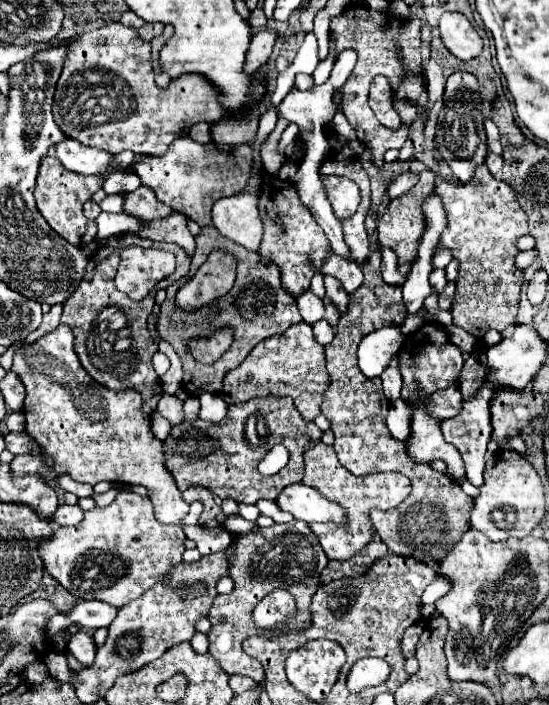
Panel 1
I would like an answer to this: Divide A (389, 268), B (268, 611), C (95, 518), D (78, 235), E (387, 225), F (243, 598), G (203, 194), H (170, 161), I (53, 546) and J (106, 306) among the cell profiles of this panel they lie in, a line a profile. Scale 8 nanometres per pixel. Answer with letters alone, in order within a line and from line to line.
A
B
C I
D
E
F
G H
J

